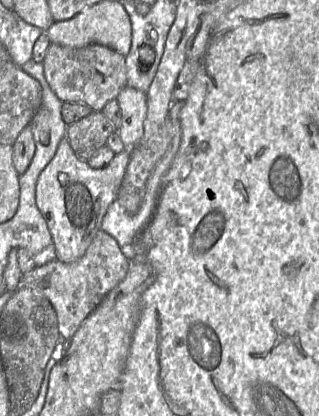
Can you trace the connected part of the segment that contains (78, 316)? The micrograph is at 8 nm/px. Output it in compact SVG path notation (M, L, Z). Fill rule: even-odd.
M99 230L81 258L71 263L55 259L45 265L36 266L22 275L21 285L49 299L58 317L60 335L70 340L105 296L125 278L129 264L130 260L118 242L108 233Z

